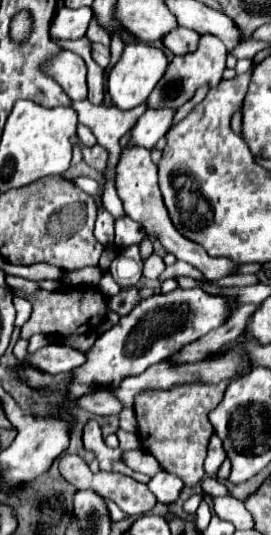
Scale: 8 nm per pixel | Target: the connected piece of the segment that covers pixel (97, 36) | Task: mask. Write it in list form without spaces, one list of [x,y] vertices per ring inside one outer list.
[[[94,16],[92,22],[90,22],[90,28],[88,28],[88,34],[86,34],[92,42],[102,42],[106,46],[110,46],[110,32],[98,22],[98,18]]]

